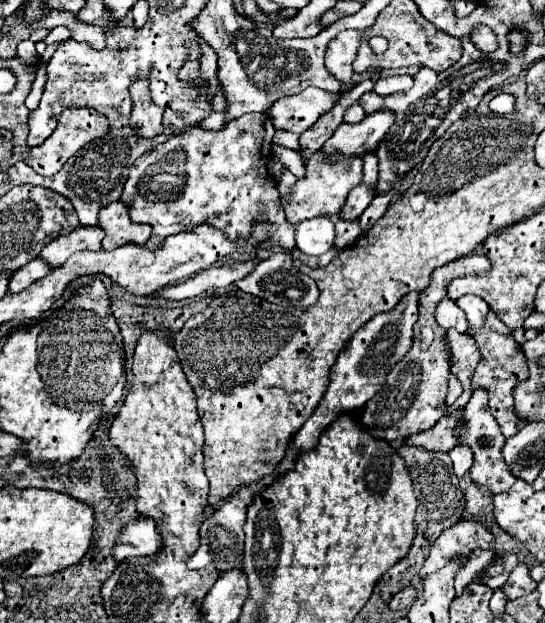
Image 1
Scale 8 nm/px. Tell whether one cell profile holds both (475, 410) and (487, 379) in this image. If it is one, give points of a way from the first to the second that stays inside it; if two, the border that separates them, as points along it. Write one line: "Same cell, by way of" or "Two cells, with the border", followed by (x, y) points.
Two cells, with the border (473, 392), (481, 388), (488, 392), (490, 411), (496, 418), (501, 432), (507, 440)

